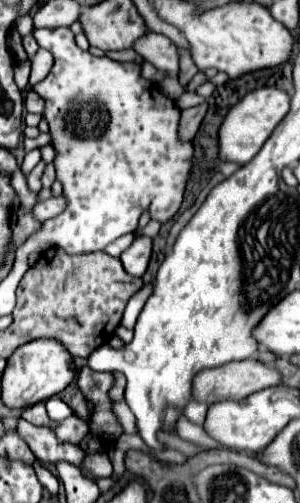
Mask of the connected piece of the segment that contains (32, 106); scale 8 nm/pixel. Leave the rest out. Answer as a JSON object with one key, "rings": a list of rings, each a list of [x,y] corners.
{"rings":[[[29,92],[27,98],[25,98],[25,108],[27,112],[37,112],[37,114],[43,114],[43,108],[45,108],[45,100],[39,98],[35,92]]]}

